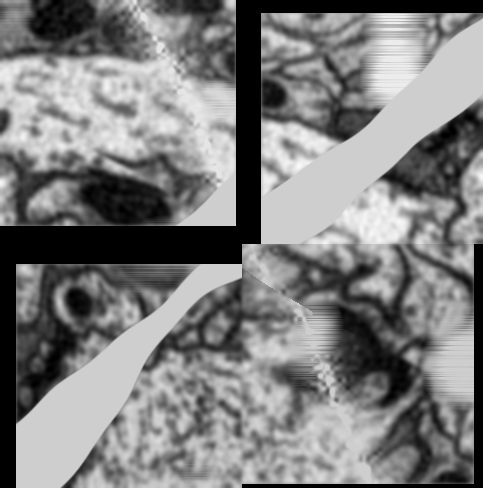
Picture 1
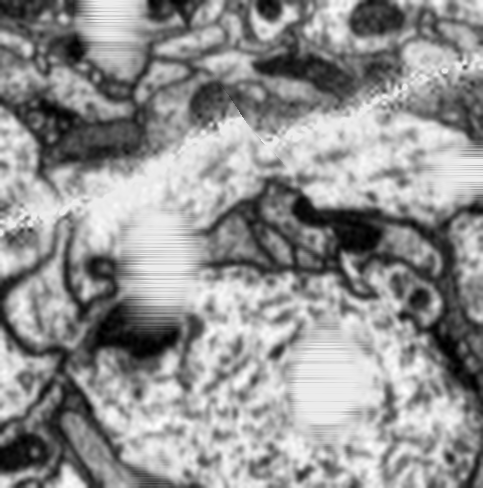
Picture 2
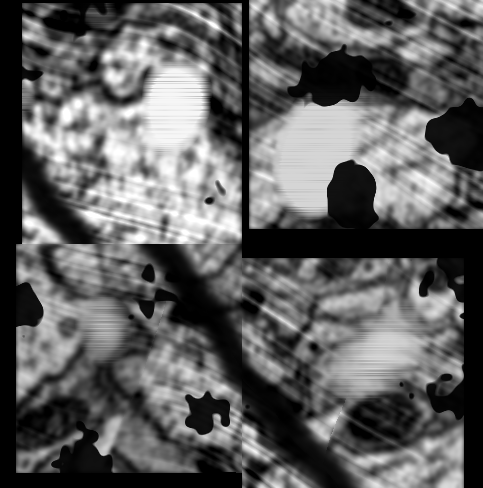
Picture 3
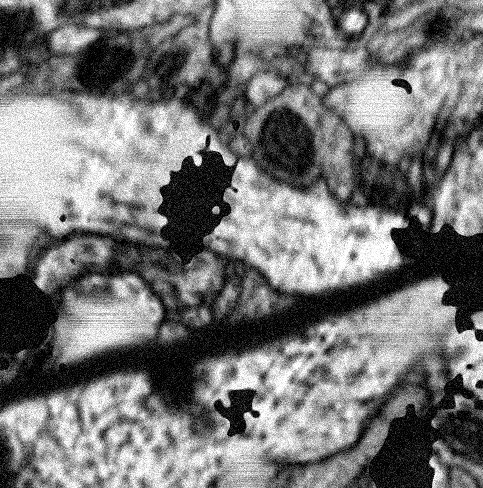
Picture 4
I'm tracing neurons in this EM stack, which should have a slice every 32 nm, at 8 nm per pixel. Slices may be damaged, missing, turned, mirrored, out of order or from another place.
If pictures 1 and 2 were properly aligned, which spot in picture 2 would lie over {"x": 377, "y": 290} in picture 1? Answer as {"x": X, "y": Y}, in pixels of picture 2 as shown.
{"x": 92, "y": 291}

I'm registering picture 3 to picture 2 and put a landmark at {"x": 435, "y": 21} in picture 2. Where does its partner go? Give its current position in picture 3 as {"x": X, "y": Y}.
{"x": 446, "y": 21}

